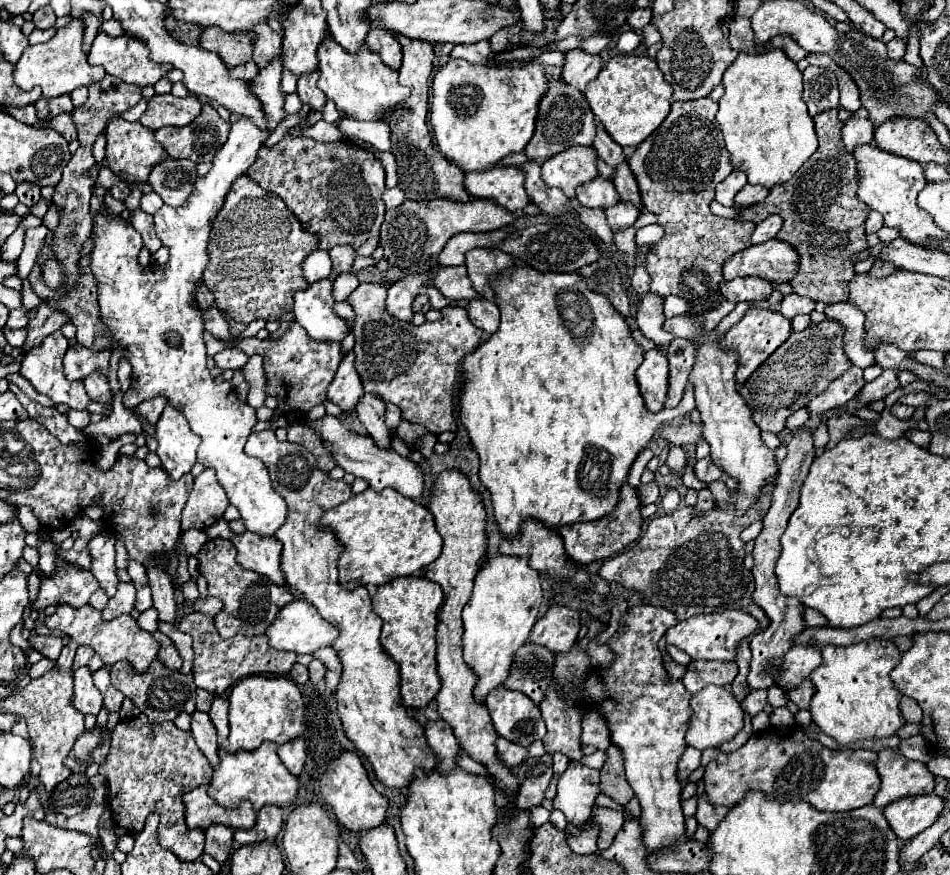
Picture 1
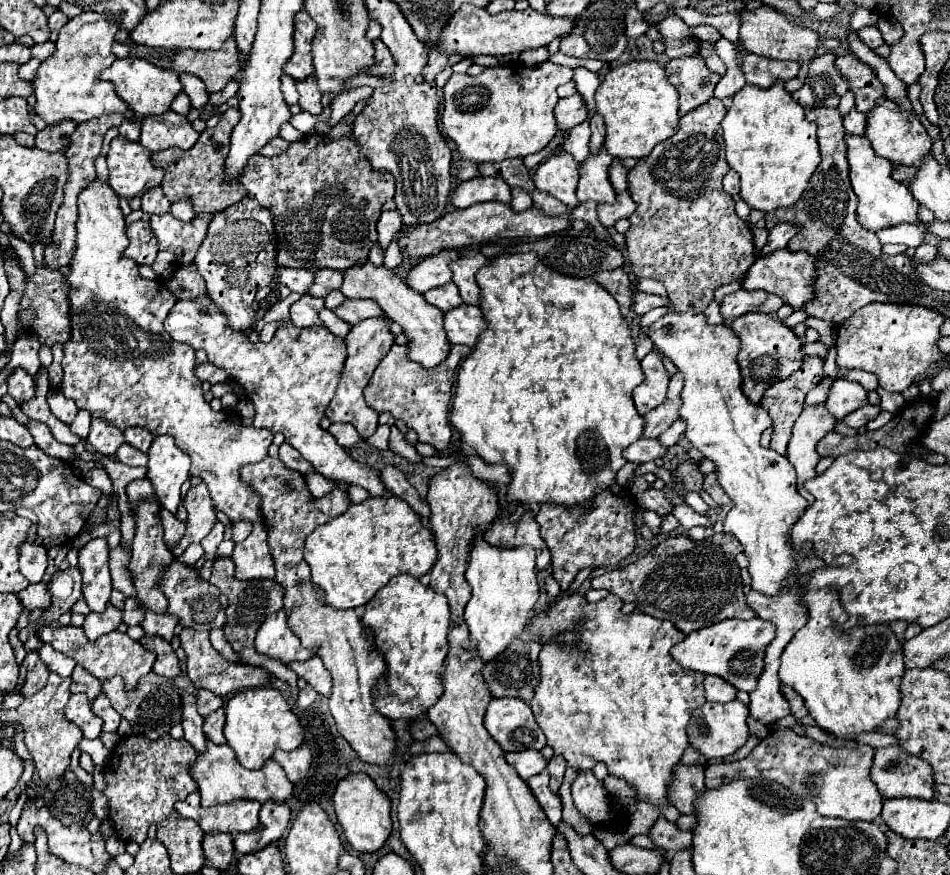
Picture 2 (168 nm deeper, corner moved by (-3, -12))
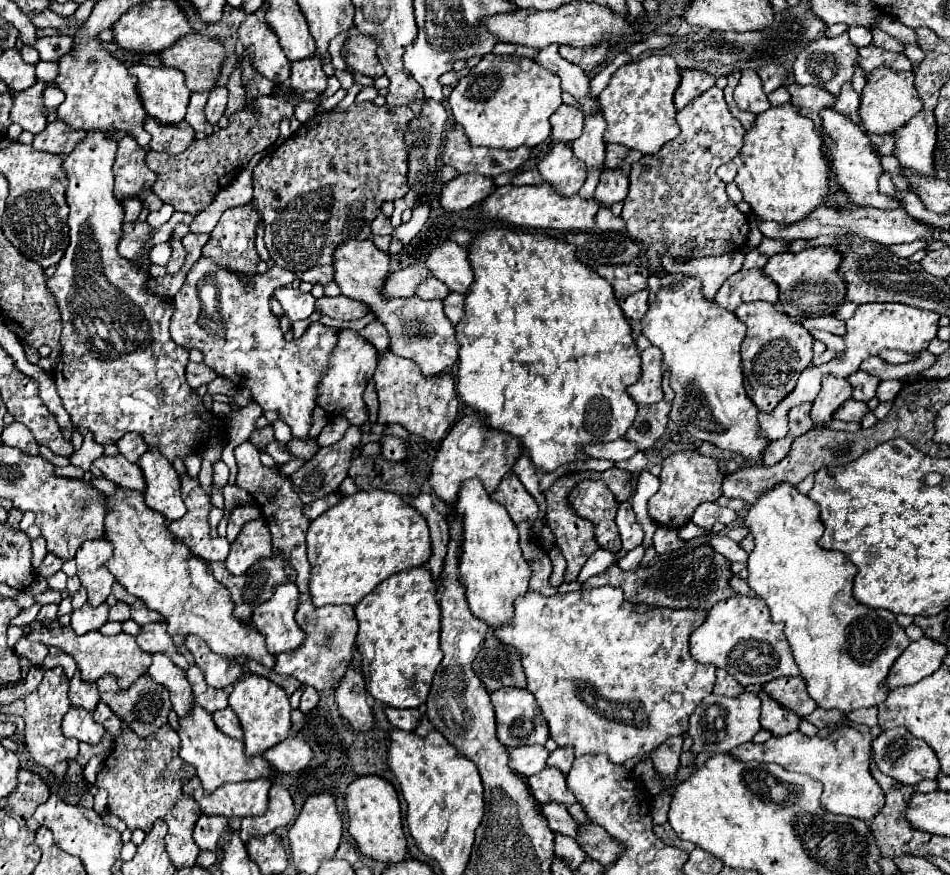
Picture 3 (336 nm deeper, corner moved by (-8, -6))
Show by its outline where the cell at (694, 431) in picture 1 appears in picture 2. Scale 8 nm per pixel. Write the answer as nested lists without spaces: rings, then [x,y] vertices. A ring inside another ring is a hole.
[[[638,439],[628,449],[624,449],[624,457],[632,463],[648,463],[666,455],[666,447],[658,439]]]

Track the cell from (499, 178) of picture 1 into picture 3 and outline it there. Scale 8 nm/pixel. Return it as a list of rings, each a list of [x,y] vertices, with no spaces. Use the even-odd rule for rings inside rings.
[[[479,173],[457,175],[449,183],[445,183],[439,195],[439,205],[449,213],[463,211],[475,203],[481,203],[491,191],[493,191],[493,181],[485,175]]]

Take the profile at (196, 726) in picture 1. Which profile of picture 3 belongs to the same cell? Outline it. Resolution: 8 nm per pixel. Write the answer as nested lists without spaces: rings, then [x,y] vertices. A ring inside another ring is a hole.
[[[153,653],[153,663],[147,667],[147,675],[151,675],[155,683],[167,687],[173,711],[179,717],[185,717],[189,713],[189,707],[193,705],[193,691],[185,673],[179,667],[175,667],[175,663],[167,659],[167,655]]]

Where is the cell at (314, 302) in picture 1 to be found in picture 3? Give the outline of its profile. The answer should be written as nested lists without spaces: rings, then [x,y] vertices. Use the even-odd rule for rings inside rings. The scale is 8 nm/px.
[[[279,287],[273,291],[273,297],[281,303],[291,323],[307,319],[315,309],[315,297],[311,293],[301,293],[299,289],[293,287]]]

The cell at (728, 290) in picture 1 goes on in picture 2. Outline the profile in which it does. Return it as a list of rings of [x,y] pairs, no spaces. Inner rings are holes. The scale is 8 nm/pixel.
[[[738,289],[732,295],[726,295],[722,305],[720,305],[720,313],[732,321],[744,313],[750,311],[762,311],[762,313],[776,313],[782,307],[782,299],[774,297],[766,291],[744,291]]]

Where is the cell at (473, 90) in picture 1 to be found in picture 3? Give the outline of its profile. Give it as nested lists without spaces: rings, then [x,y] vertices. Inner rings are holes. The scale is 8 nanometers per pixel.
[[[489,53],[477,63],[477,67],[473,67],[459,81],[459,85],[453,89],[453,93],[449,97],[449,105],[453,111],[455,123],[465,129],[465,135],[469,137],[471,145],[491,147],[487,143],[493,143],[493,147],[499,147],[499,149],[517,149],[521,145],[535,147],[551,135],[549,117],[561,105],[559,77],[553,75],[551,71],[539,67],[533,59],[517,57],[517,55],[493,55],[493,53]]]

